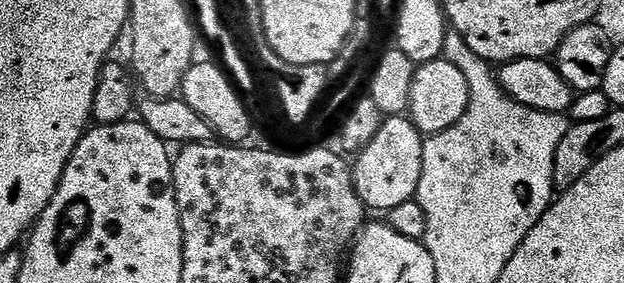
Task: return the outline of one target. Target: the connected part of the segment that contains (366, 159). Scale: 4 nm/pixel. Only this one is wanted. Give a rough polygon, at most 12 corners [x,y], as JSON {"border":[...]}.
{"border":[[385,118],[353,164],[365,208],[413,200],[423,134]]}

